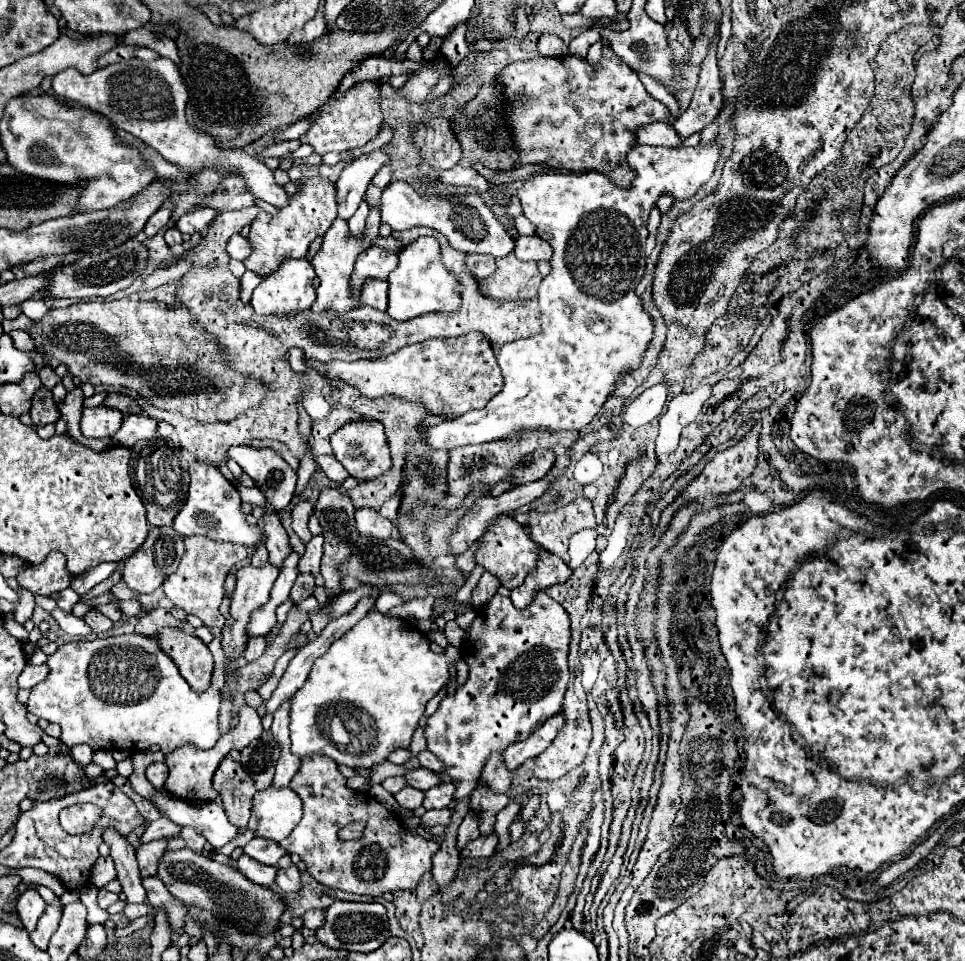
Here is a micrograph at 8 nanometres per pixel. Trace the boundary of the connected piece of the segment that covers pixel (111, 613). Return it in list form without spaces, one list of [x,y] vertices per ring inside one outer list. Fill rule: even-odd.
[[[100,604],[100,606],[96,606],[96,610],[100,610],[104,616],[108,616],[112,622],[118,622],[122,616],[122,610],[118,608],[118,604]]]

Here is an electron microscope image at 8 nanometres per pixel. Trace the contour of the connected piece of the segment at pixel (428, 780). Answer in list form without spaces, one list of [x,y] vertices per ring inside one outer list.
[[[416,768],[416,770],[410,770],[404,774],[406,782],[412,786],[412,788],[418,788],[418,790],[428,790],[436,784],[440,784],[438,780],[438,774],[426,770],[426,768]]]

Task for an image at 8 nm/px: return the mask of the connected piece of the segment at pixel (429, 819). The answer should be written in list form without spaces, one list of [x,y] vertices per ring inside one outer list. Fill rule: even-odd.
[[[448,808],[444,810],[426,810],[426,814],[420,818],[422,826],[436,826],[436,824],[448,824]]]

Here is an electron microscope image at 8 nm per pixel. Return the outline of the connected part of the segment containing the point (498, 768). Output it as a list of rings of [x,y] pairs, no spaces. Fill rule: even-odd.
[[[502,754],[490,756],[482,774],[480,774],[480,782],[488,788],[492,788],[494,792],[508,792],[510,784],[512,784],[512,772],[508,772],[504,768],[502,762]]]

